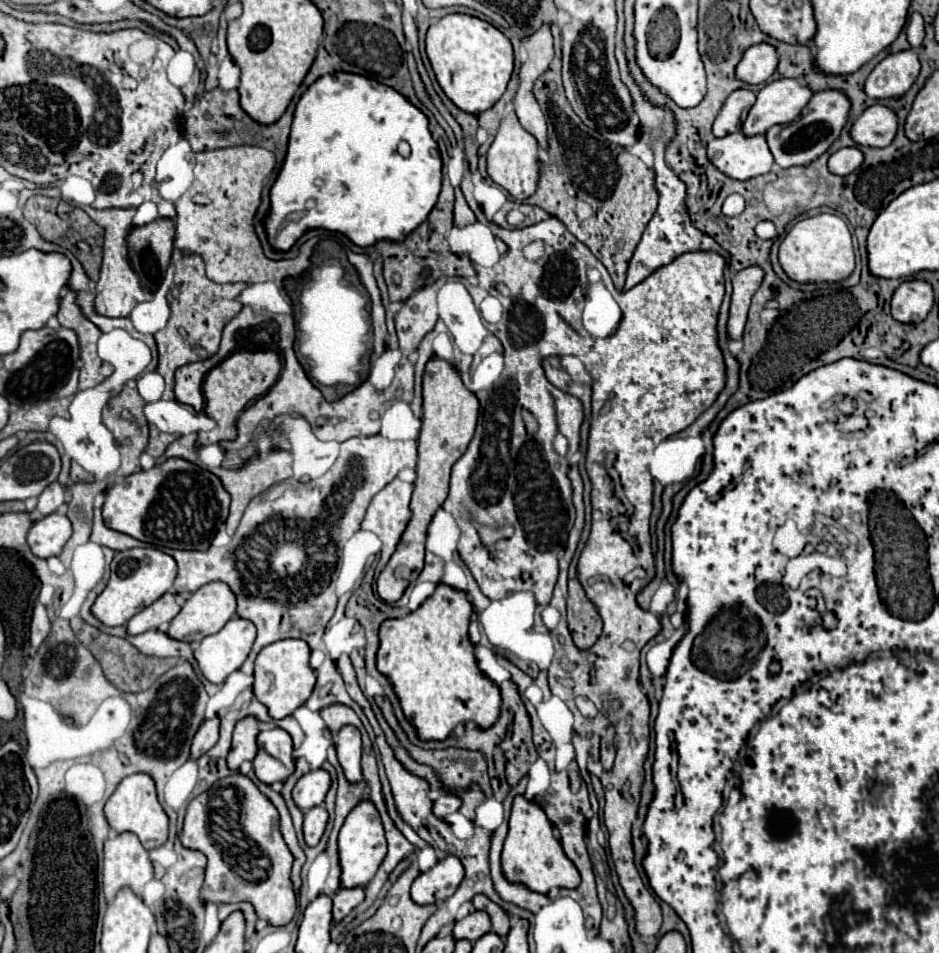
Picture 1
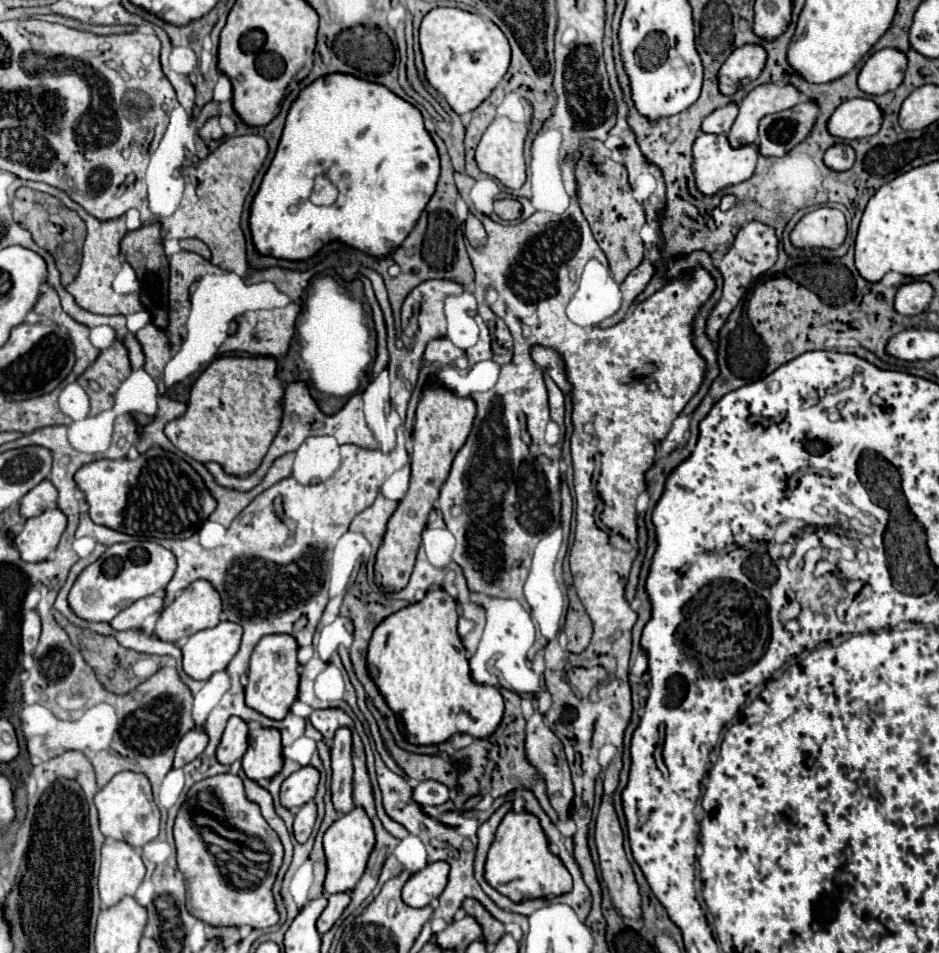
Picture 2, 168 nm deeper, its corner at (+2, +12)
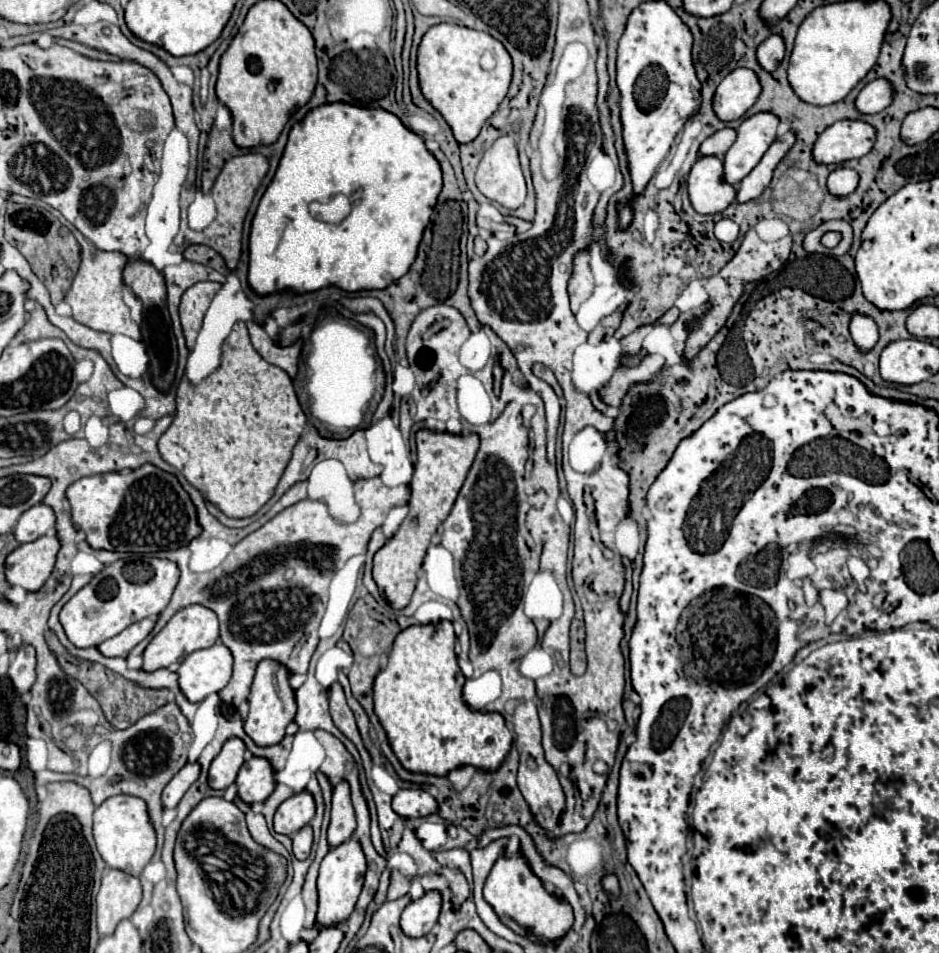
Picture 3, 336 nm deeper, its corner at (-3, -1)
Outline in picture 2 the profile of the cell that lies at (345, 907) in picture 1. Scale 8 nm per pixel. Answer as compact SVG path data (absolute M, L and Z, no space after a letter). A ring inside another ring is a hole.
M337 894L337 896L327 896L327 898L329 898L329 904L327 904L327 908L321 912L321 916L317 920L317 932L319 934L325 934L327 930L331 930L331 926L343 914L343 910L347 908L347 904L351 900L349 894Z

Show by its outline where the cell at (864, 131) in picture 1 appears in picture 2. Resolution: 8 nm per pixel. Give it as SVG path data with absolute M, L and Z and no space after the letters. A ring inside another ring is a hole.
M853 98L835 108L827 120L827 130L835 138L857 140L877 134L881 128L881 110L869 98Z

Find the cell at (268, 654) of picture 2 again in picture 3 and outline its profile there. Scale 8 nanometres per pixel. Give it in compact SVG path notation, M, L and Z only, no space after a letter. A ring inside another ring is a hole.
M264 659L258 663L256 677L252 683L252 691L248 697L250 713L244 723L244 731L258 743L258 745L276 745L284 739L288 723L296 715L296 701L294 689L290 687L290 671L286 665L274 659Z

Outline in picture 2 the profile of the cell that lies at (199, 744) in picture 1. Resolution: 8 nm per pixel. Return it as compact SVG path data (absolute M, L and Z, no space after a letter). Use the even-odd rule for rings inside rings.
M193 728L191 732L187 732L177 746L173 768L183 768L185 764L193 762L197 756L201 756L205 746L207 746L207 736L203 728Z

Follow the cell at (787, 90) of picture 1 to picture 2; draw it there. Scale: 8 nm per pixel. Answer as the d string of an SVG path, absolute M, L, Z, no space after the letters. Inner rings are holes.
M763 84L763 86L757 86L753 88L747 98L741 102L739 106L739 116L733 124L733 128L727 132L727 140L733 148L741 148L741 146L747 146L747 144L753 144L757 140L757 124L763 116L767 114L773 114L773 112L783 112L783 110L789 110L793 108L795 104L799 102L799 96L797 96L797 88L789 88L789 84Z

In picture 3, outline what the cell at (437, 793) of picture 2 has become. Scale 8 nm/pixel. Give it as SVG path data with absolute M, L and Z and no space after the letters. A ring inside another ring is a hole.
M400 789L392 799L392 809L408 819L426 817L438 811L438 801L424 789Z

